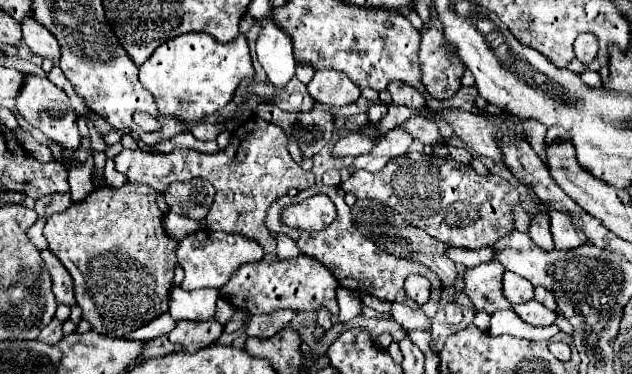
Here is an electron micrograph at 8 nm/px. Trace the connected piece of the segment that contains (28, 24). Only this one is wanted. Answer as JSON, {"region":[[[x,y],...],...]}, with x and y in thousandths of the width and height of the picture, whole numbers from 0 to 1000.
{"region":[[[40,45],[36,51],[36,110],[43,115],[43,126],[65,147],[65,152],[74,152],[84,163],[84,174],[93,174],[93,115],[87,110],[87,99],[68,78],[68,67],[62,67],[52,45]]]}

